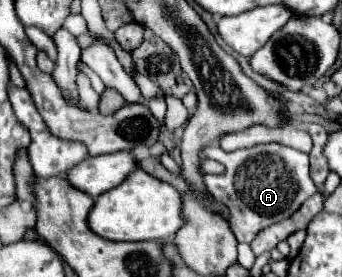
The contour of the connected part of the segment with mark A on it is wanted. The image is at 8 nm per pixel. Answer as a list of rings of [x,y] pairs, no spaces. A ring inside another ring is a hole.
[[[258,144],[254,148],[234,152],[222,152],[216,146],[212,150],[218,150],[218,154],[212,156],[226,166],[226,172],[220,176],[206,174],[204,182],[210,196],[214,200],[222,200],[222,204],[230,208],[230,228],[238,242],[252,242],[262,228],[288,218],[304,200],[318,192],[308,172],[308,154],[294,148],[280,144]],[[236,184],[240,184],[240,192],[236,190]]]

